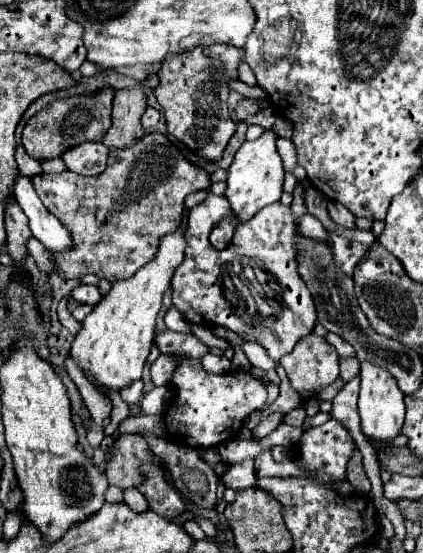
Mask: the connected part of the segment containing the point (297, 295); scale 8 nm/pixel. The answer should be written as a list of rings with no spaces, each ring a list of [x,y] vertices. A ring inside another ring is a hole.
[[[209,193],[209,197],[201,205],[189,211],[187,233],[185,233],[187,235],[185,261],[177,267],[173,275],[171,291],[173,291],[173,305],[189,323],[213,323],[231,329],[245,341],[255,341],[263,345],[269,351],[269,357],[273,361],[279,361],[287,351],[295,347],[295,343],[303,335],[309,335],[313,331],[317,321],[317,311],[315,311],[313,295],[297,271],[299,229],[293,211],[281,201],[271,205],[277,207],[265,207],[265,211],[257,211],[253,219],[239,223],[231,243],[219,251],[209,243],[209,221],[223,221],[233,217],[233,209],[227,199]]]

